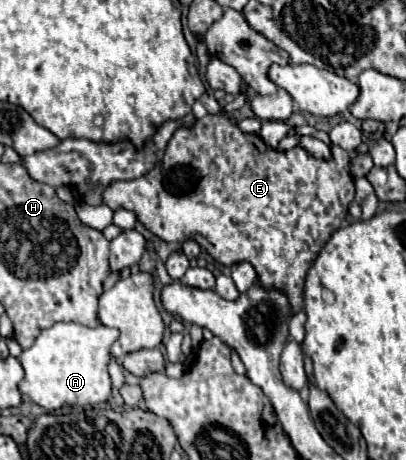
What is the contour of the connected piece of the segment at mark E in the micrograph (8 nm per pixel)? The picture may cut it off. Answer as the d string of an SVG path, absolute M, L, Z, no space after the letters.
M206 115L204 119L198 119L192 127L180 127L176 129L176 133L172 135L172 139L168 141L166 145L166 151L164 151L164 157L162 161L152 169L148 171L146 175L138 177L138 179L132 179L132 181L116 181L112 183L106 191L104 191L104 203L110 207L110 209L118 209L118 207L124 207L124 209L130 209L138 215L138 221L150 229L156 237L160 237L162 241L186 241L186 239L192 239L196 241L202 249L206 249L210 253L210 257L222 265L238 265L238 263L250 263L254 269L256 269L256 283L262 287L262 289L274 289L274 291L280 291L288 297L288 303L290 303L290 315L296 315L300 313L302 309L302 291L304 291L304 277L306 277L306 271L310 269L314 257L320 253L322 245L326 243L326 237L330 237L330 233L334 233L334 229L340 229L344 225L344 219L348 215L348 205L350 201L354 201L354 195L356 195L356 187L354 187L354 179L350 175L350 159L355 157L358 152L368 152L368 144L362 143L352 153L344 151L341 147L334 147L332 149L332 159L330 161L322 161L322 159L316 159L312 157L306 149L302 149L300 145L296 145L294 149L290 151L276 151L272 147L268 147L260 135L246 135L242 133L236 125L230 123L230 119L226 115Z

